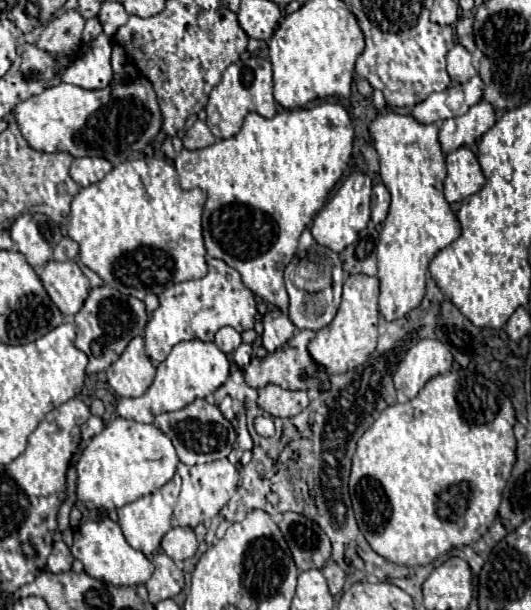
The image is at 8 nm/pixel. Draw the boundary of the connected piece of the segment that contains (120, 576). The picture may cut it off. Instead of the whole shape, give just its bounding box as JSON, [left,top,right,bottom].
[71,519,153,585]

